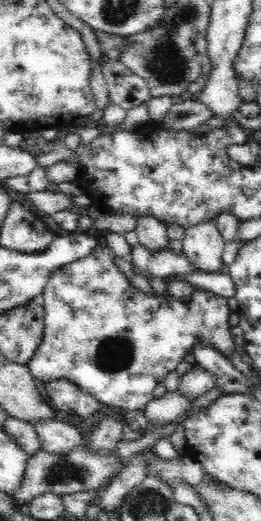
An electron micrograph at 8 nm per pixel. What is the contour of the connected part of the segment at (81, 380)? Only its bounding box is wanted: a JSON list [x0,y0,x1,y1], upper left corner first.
[27,247,235,411]

